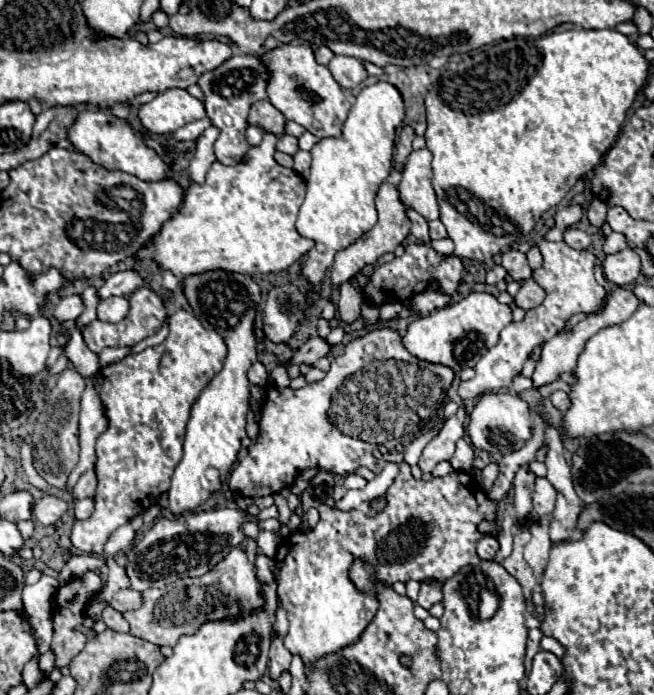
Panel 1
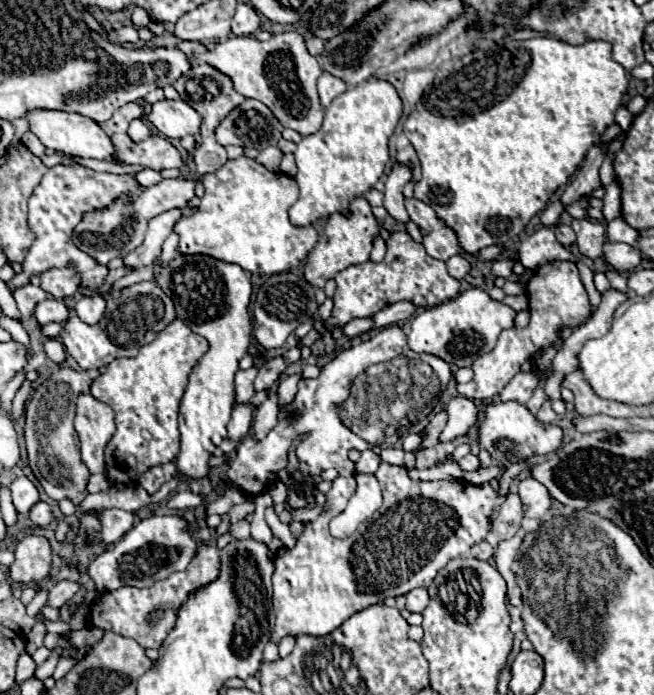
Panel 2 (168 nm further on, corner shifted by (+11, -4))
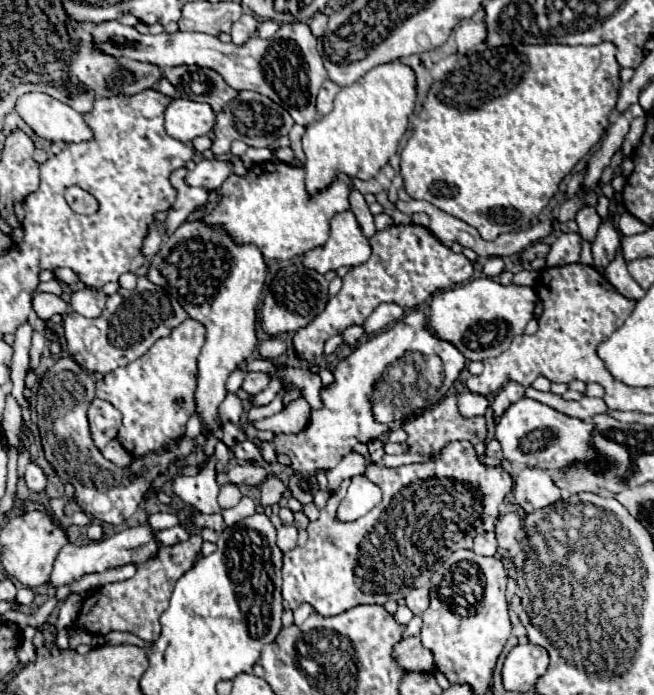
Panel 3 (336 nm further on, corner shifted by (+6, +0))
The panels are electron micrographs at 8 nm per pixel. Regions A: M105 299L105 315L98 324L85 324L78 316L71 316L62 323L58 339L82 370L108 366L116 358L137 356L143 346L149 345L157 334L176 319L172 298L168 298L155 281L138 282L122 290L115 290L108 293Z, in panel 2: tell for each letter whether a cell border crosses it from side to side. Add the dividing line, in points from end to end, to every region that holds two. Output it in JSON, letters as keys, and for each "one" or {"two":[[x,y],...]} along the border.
{"A":"one"}

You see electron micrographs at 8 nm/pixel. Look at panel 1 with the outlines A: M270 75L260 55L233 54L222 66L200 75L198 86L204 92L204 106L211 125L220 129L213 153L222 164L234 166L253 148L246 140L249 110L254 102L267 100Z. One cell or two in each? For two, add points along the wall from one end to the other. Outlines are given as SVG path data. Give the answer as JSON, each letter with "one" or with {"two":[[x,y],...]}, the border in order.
{"A":"one"}

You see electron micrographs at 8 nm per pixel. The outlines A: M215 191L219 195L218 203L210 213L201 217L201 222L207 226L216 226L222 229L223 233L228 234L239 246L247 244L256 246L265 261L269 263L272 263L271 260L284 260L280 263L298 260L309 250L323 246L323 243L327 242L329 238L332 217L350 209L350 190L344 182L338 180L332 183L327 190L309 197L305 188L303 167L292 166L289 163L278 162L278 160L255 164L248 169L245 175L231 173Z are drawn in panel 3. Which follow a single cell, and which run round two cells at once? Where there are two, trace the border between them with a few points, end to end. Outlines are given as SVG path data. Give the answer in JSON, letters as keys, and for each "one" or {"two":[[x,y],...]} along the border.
{"A":"one"}

